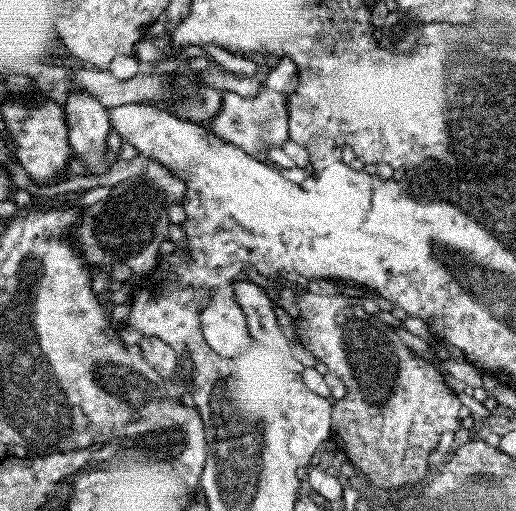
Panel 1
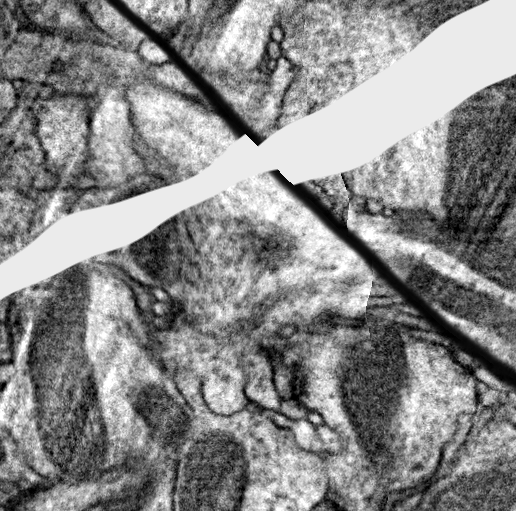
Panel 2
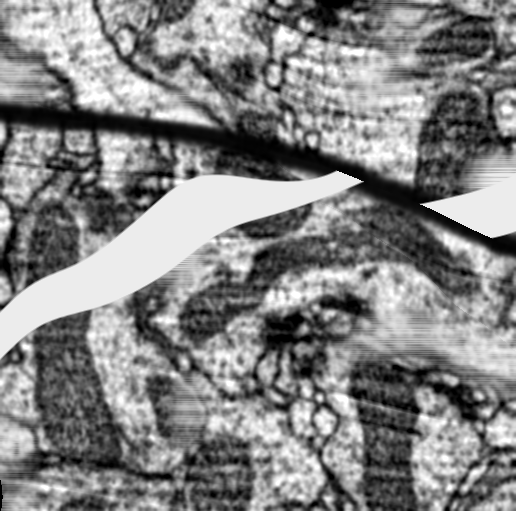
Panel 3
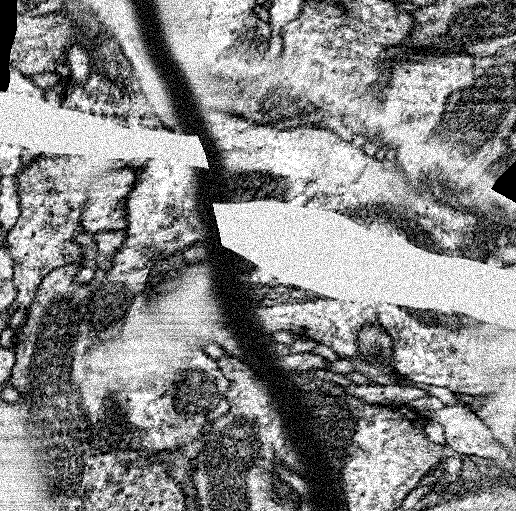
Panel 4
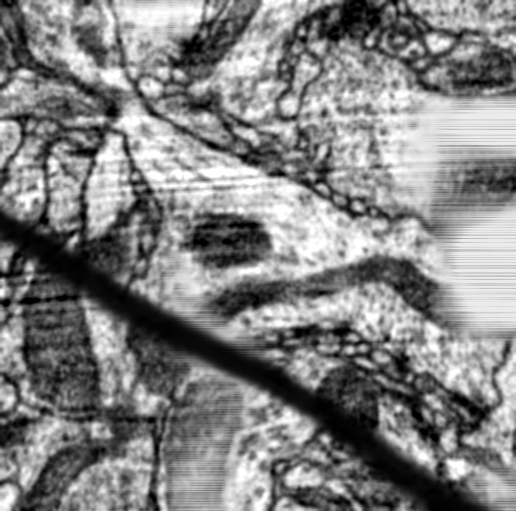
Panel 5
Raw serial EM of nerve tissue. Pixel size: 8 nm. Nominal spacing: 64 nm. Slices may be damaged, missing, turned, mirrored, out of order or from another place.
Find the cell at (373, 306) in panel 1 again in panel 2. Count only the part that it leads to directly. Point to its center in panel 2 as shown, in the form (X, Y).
(345, 334)

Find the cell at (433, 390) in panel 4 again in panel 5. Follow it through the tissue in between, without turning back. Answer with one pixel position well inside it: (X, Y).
(448, 440)

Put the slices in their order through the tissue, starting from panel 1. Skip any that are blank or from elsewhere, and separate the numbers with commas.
1, 2, 5, 3, 4

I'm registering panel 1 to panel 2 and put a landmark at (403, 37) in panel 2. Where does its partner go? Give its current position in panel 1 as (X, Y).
(432, 58)

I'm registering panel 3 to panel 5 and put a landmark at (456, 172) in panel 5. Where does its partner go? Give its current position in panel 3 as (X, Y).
(428, 162)

